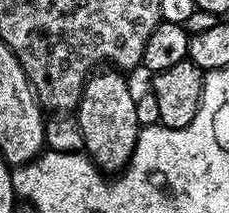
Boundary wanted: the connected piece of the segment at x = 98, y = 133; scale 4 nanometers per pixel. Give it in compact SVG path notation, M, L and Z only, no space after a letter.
M101 69L90 75L75 108L79 129L83 129L84 154L106 173L124 171L137 144L137 99L129 92L129 83L121 75L124 74L117 69Z

